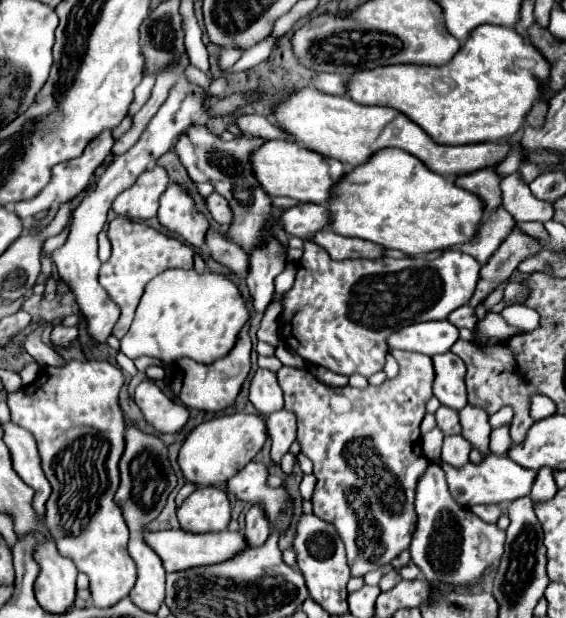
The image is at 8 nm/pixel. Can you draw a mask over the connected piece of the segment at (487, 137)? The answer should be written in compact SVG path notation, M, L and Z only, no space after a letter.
M484 24L474 28L448 64L392 64L358 72L346 78L346 94L358 104L396 108L436 144L456 146L498 142L516 134L534 100L544 92L546 78L548 62L528 40L514 28Z

